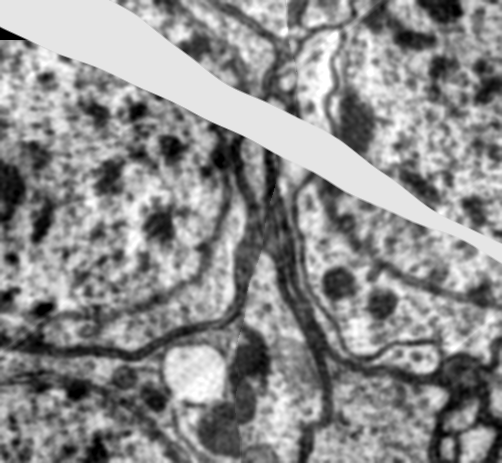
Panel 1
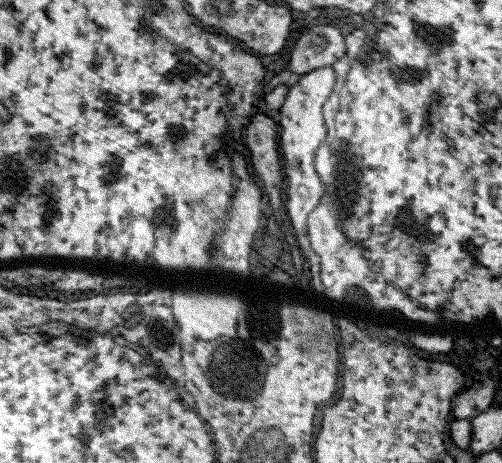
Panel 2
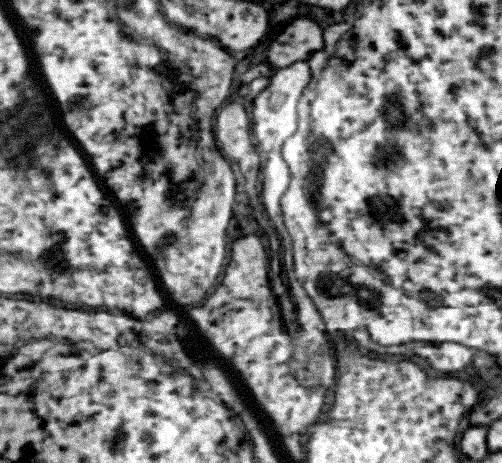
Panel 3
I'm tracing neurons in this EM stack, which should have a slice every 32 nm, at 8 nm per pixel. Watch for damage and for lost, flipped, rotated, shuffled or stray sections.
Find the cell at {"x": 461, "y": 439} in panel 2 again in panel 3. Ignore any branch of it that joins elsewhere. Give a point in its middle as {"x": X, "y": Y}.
{"x": 473, "y": 442}

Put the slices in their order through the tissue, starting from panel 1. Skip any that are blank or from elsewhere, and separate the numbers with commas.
1, 2, 3

